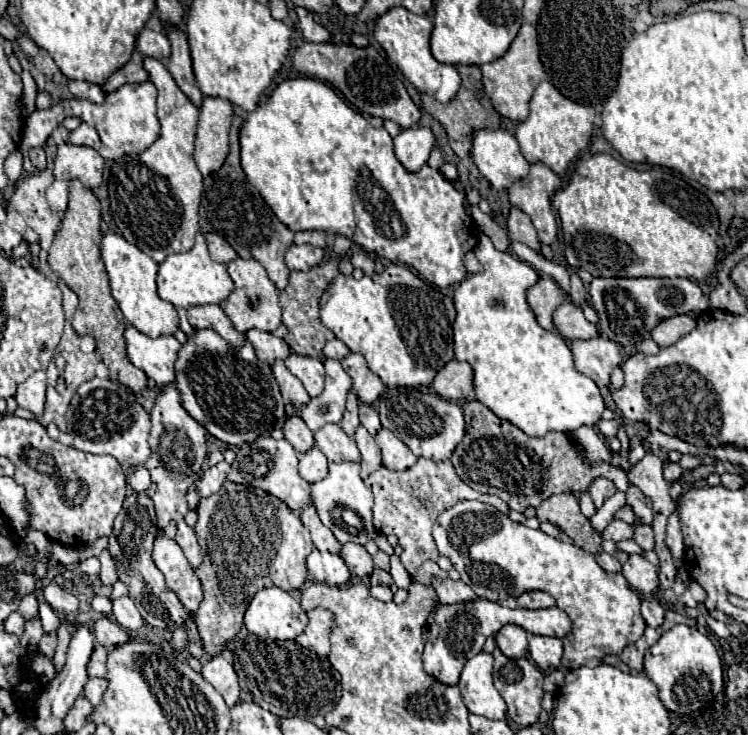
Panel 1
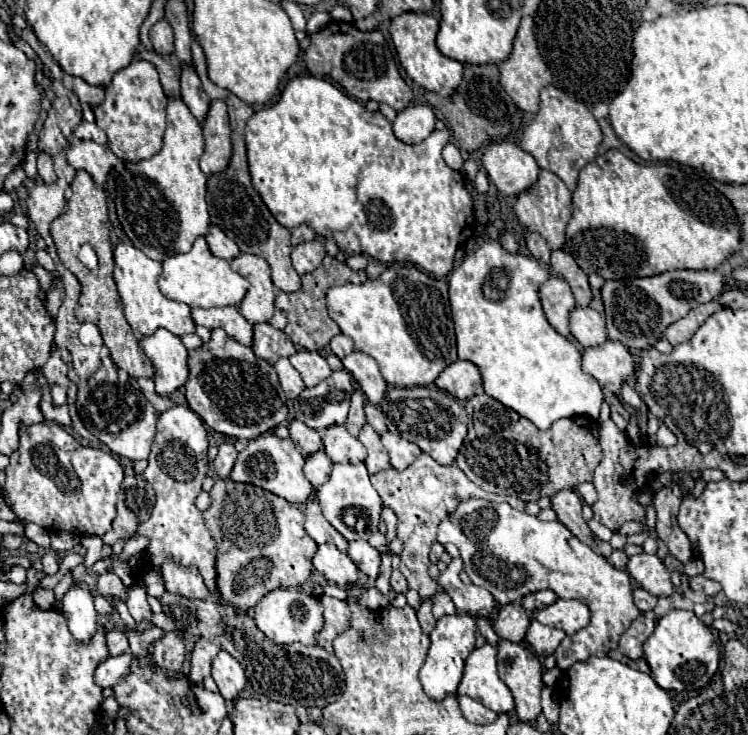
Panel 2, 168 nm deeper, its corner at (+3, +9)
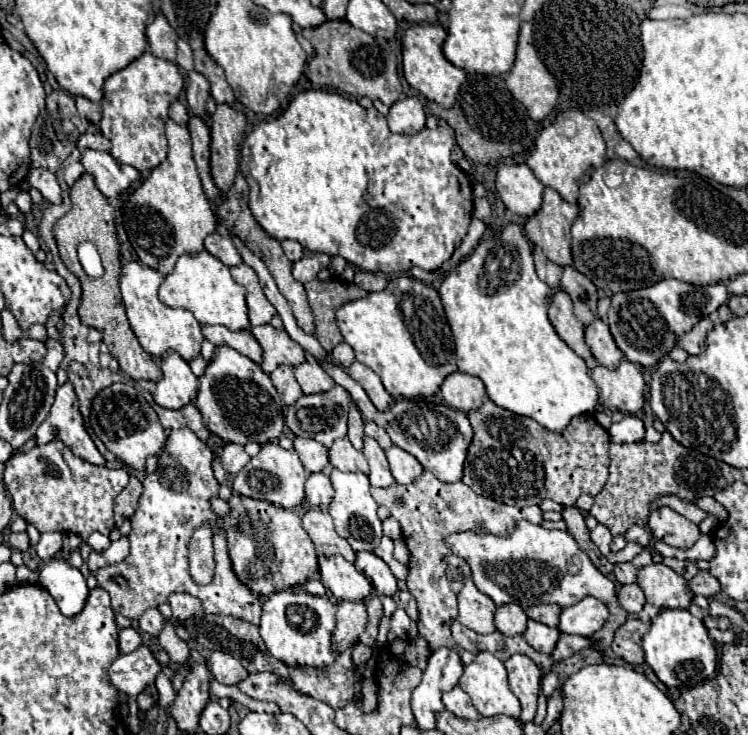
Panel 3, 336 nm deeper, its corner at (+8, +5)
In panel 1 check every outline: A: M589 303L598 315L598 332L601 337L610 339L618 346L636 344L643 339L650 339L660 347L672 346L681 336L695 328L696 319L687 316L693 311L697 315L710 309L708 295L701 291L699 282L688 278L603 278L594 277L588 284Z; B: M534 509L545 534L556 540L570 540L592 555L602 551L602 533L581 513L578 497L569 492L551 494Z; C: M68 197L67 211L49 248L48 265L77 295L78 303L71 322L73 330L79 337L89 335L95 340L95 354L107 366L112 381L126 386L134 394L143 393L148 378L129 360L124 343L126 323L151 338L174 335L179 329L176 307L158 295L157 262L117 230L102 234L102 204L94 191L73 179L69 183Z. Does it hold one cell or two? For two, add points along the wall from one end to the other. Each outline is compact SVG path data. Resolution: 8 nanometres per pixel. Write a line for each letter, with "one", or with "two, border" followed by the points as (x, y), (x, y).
A: two, border (686, 315), (679, 313), (664, 317), (650, 330), (650, 338)
B: two, border (540, 522), (552, 521), (569, 539)
C: two, border (102, 234), (99, 239), (100, 258), (108, 278), (112, 297), (126, 322)

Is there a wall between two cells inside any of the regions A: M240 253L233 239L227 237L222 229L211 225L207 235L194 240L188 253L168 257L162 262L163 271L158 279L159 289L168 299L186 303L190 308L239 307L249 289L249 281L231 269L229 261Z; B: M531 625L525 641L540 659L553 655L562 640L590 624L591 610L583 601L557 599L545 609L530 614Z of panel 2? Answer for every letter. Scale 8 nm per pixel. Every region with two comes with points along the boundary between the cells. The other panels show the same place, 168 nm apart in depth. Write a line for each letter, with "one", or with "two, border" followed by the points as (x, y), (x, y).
A: two, border (205, 236), (204, 238), (209, 250), (228, 262)
B: two, border (531, 618), (533, 617), (544, 624), (556, 626), (567, 635)

